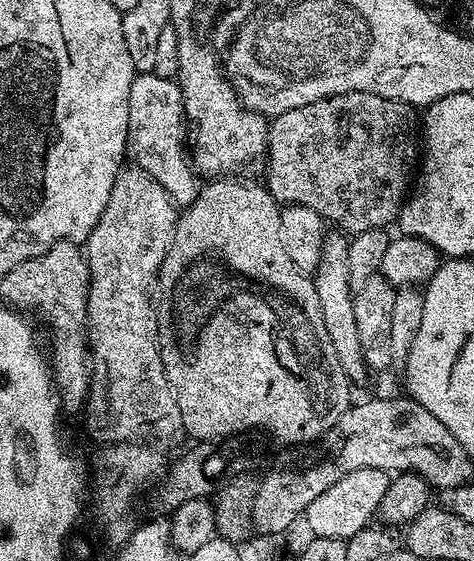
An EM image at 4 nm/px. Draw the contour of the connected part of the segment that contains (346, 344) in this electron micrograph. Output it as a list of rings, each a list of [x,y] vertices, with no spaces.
[[[326,232],[323,239],[323,255],[319,259],[317,272],[312,274],[312,279],[315,295],[319,295],[319,307],[323,310],[323,323],[327,326],[327,335],[335,347],[336,357],[339,358],[339,367],[343,367],[350,382],[357,383],[364,379],[365,373],[367,374],[367,366],[362,344],[359,343],[358,324],[355,323],[355,286],[349,274],[349,242],[350,238],[344,232]]]

